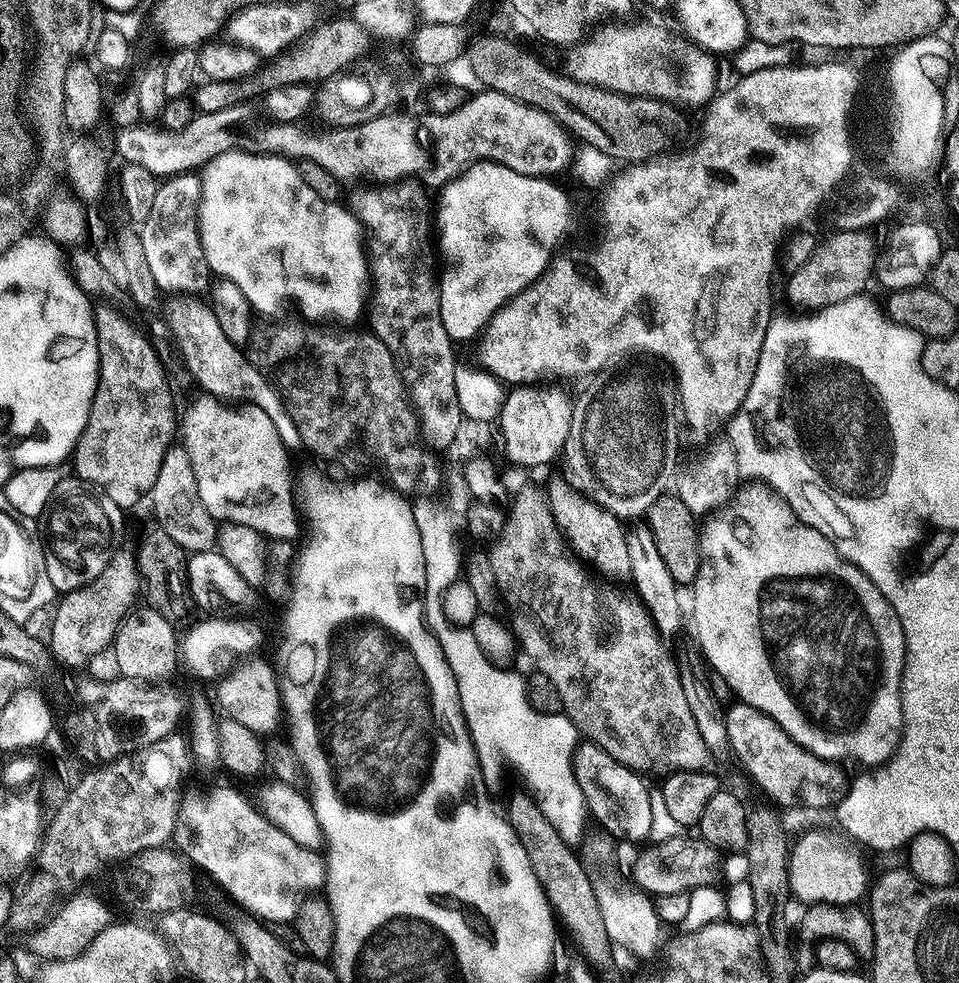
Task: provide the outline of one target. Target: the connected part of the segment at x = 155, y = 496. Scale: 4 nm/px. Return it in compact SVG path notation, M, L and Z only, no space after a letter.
M183 446L169 447L167 459L180 460L180 464L165 462L158 470L158 478L150 493L152 512L156 515L159 531L164 532L177 549L189 548L189 553L211 552L218 544L218 522L202 506L202 498L198 498L198 482L194 482L194 470L184 461L188 455Z

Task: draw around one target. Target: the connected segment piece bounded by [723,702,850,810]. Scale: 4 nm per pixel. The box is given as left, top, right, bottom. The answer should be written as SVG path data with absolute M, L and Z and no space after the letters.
M733 703L733 708L723 713L728 746L731 755L756 779L756 784L769 796L769 801L777 805L792 806L799 801L806 807L831 809L840 803L841 798L848 795L849 777L844 777L843 767L833 761L823 760L810 754L786 730L778 727L766 714L762 714L754 706Z

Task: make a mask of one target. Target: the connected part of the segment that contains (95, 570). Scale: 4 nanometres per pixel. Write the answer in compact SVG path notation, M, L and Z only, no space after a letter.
M76 478L71 479L61 479L59 499L51 505L46 516L51 555L56 555L65 568L65 572L57 571L53 575L52 585L64 594L90 583L111 565L113 558L121 551L120 535L124 532L126 516L125 509L119 508L114 498L104 495L91 484Z

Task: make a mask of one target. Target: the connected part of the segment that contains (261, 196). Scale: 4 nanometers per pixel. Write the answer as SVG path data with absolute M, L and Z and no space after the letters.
M233 150L218 154L203 169L200 176L200 241L204 257L208 263L209 273L215 274L221 280L229 280L238 291L245 296L253 313L272 318L275 312L280 312L284 308L287 300L293 300L296 308L301 312L303 319L308 322L328 322L324 320L337 320L337 325L352 326L360 315L366 312L366 297L370 292L370 260L366 255L366 244L362 239L362 224L352 212L347 212L340 204L335 204L335 199L319 194L308 185L302 178L299 167L287 156L277 156L275 154L265 154L262 152L250 152L243 150Z

